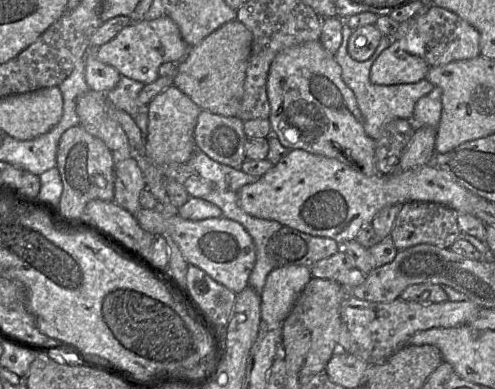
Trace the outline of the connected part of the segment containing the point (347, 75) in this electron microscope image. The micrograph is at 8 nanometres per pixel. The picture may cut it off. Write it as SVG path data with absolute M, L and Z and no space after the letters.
M343 25L343 40L341 46L334 54L336 61L342 70L342 79L354 92L362 122L366 134L373 140L377 140L384 127L395 119L411 119L415 129L419 127L430 127L436 129L442 112L441 89L434 86L426 78L416 83L378 85L370 81L370 69L376 58L391 44L392 36L382 36L374 54L367 60L357 61L348 53L348 42L353 29Z

